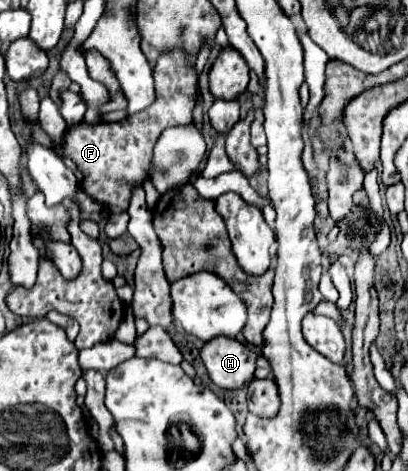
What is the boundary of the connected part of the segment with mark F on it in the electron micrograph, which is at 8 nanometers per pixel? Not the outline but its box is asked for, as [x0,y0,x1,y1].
[18,51,198,213]

